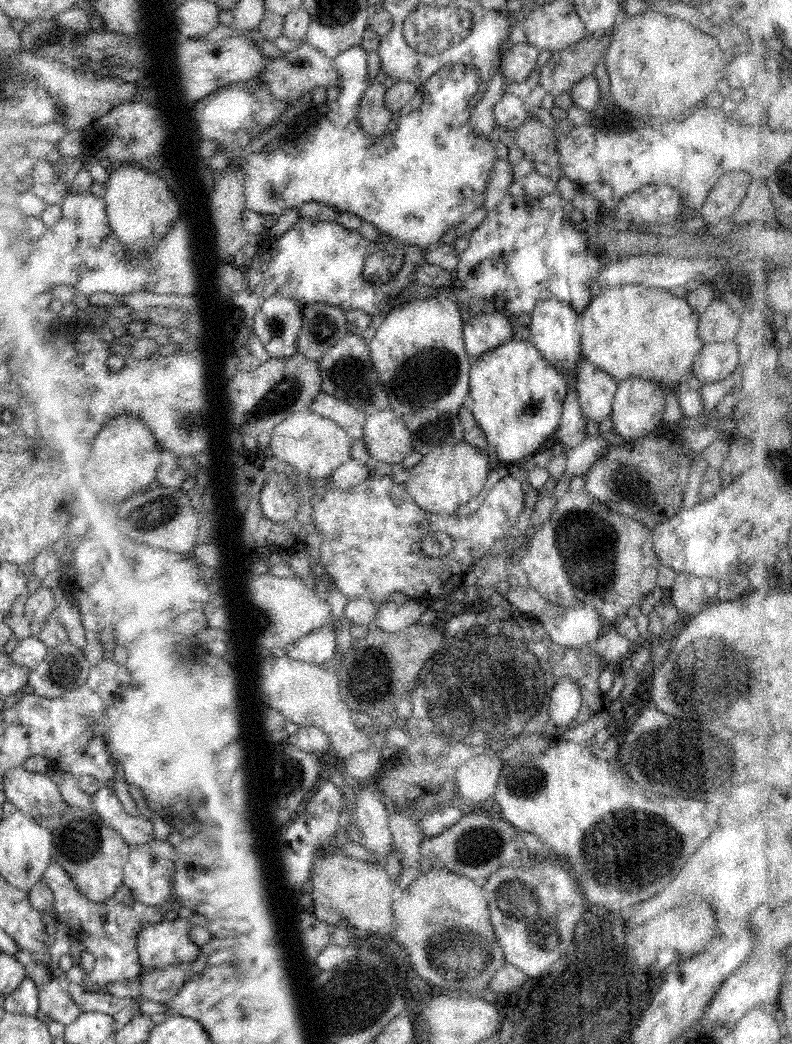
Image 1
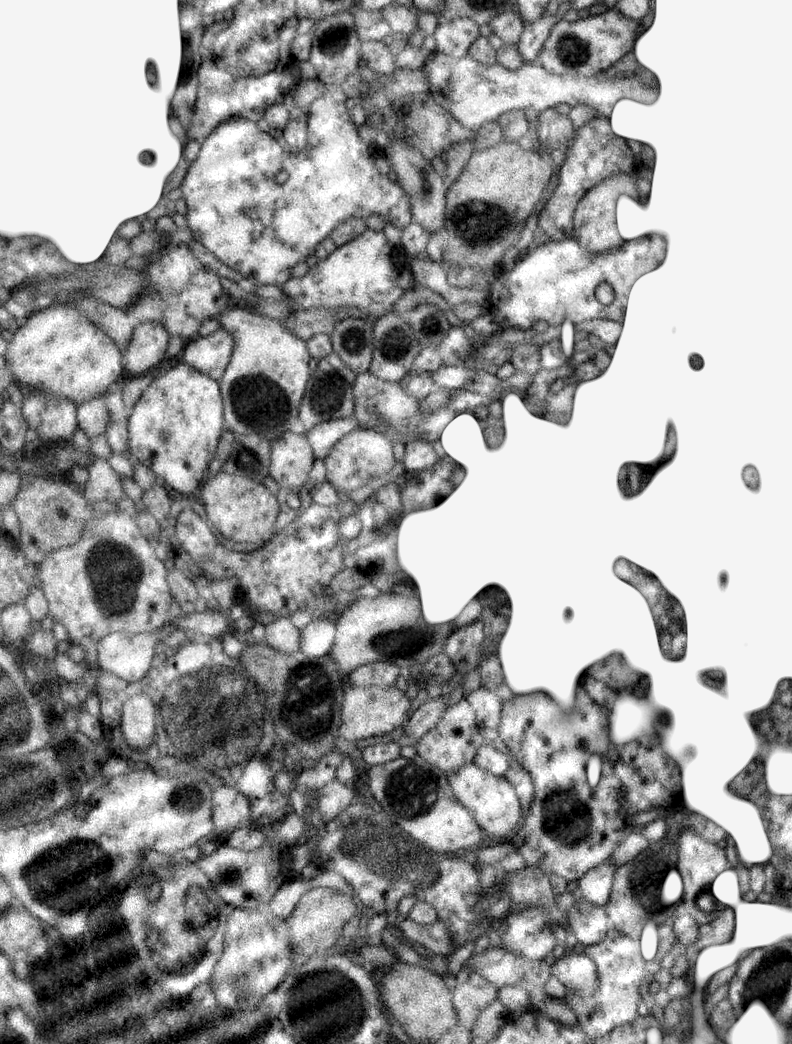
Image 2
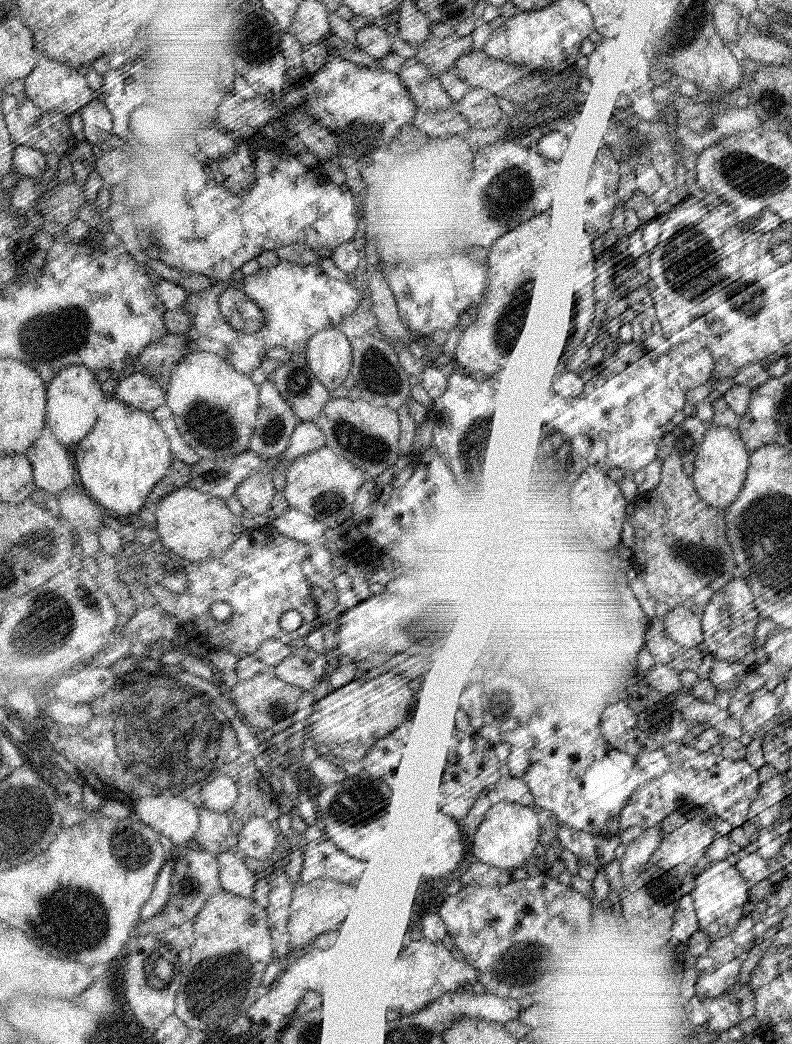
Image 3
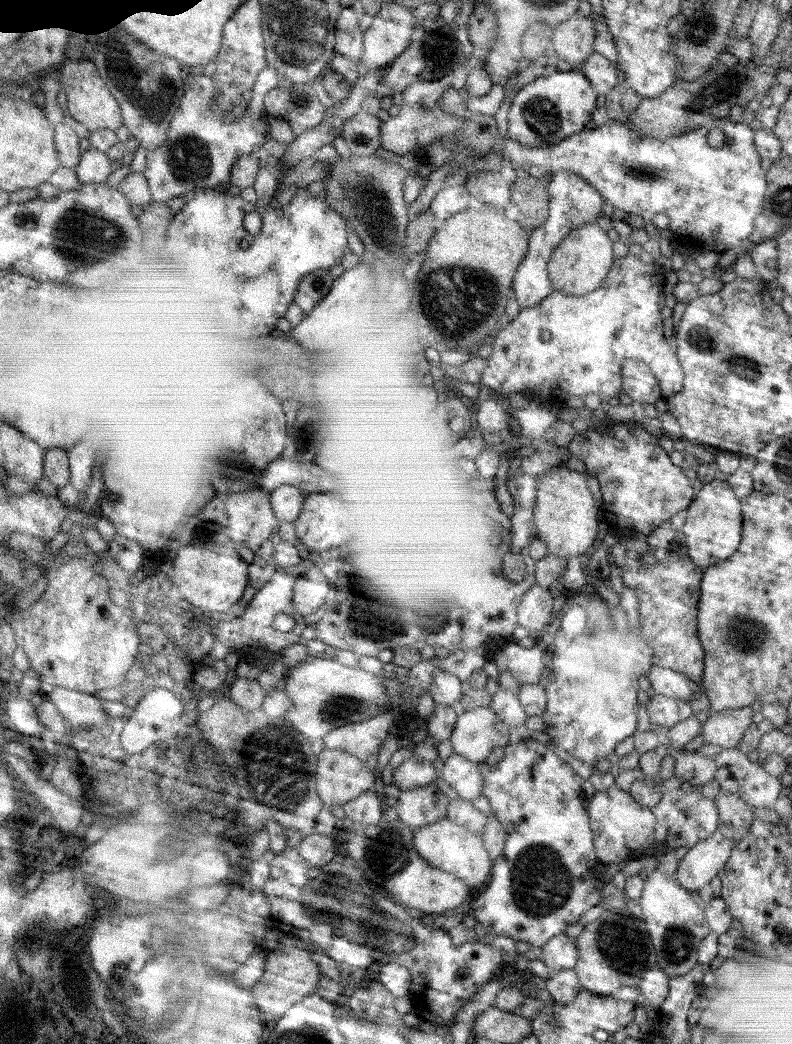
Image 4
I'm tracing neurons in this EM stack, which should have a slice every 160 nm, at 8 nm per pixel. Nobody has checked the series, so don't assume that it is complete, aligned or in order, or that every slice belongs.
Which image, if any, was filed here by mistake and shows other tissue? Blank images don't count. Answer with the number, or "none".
none

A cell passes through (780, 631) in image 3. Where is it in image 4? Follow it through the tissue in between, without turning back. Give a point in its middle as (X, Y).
(724, 730)

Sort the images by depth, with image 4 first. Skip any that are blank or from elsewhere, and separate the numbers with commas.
4, 2, 1, 3

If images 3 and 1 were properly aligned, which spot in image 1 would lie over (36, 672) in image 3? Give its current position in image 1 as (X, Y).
(614, 616)

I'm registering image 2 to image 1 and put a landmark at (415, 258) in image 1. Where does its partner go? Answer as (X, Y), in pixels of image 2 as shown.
(269, 286)

